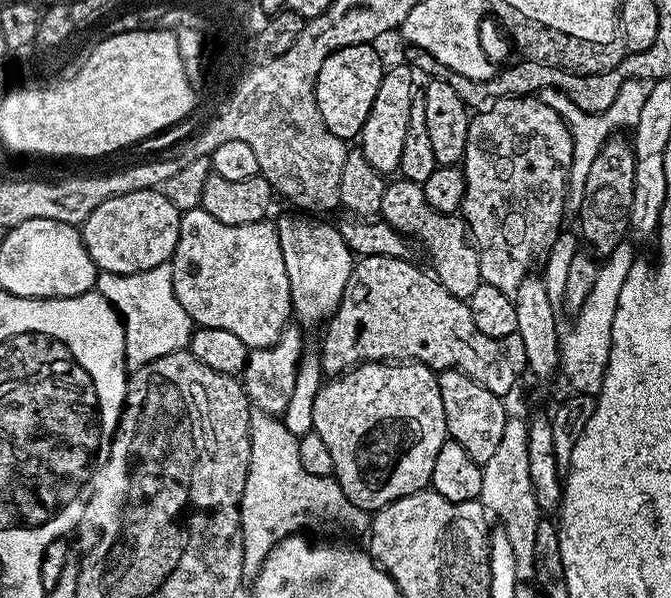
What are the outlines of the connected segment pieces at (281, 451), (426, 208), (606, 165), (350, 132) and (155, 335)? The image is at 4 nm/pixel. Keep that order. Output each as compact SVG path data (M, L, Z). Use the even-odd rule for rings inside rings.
M256 414L253 415L250 422L250 470L246 474L246 490L242 490L242 498L240 499L240 521L242 522L242 542L244 543L244 565L242 566L242 574L245 581L251 582L256 579L260 568L264 564L264 560L270 554L270 550L274 550L274 546L278 542L282 542L287 536L294 536L303 533L304 528L312 528L321 520L324 524L344 524L344 528L348 532L367 533L370 527L370 514L366 510L362 510L358 506L354 506L354 502L350 502L350 498L346 498L346 494L342 494L342 486L336 481L335 475L319 477L318 474L310 474L309 471L302 466L299 457L299 439L292 434L284 425L283 419L277 418L272 414Z
M396 178L393 184L391 181L382 194L379 215L391 228L398 230L401 236L411 238L413 241L416 239L424 247L424 252L428 255L429 262L432 263L431 271L434 273L435 279L439 280L442 286L446 286L446 290L450 290L450 294L454 294L458 299L466 302L470 298L470 294L474 294L474 290L478 290L478 286L482 282L480 279L480 255L476 253L475 243L470 239L470 233L463 219L450 212L434 210L434 206L430 206L430 202L426 202L423 184L415 184L403 178Z
M610 138L600 148L598 158L594 158L594 163L590 165L590 174L586 174L586 186L582 194L582 202L578 209L580 215L580 232L584 235L583 243L587 245L597 257L606 258L615 250L619 244L625 243L629 235L630 208L633 205L635 186L635 155L632 153L632 145L627 139L616 140Z
M371 43L348 45L338 49L329 54L316 76L316 100L318 110L322 114L322 121L333 134L345 142L351 141L351 136L352 139L359 137L360 133L364 131L364 123L372 113L372 105L376 103L378 86L386 71L386 64L380 61L380 56L374 49L376 48Z
M171 263L159 264L138 274L100 272L95 291L103 294L123 319L124 363L129 369L141 368L166 354L187 349L194 325L174 294Z

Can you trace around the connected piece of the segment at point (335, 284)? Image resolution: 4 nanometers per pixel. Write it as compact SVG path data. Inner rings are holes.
M286 214L277 218L276 233L290 281L293 317L297 323L314 324L327 319L340 304L346 282L352 276L354 253L346 246L339 227L314 216L298 216Z

